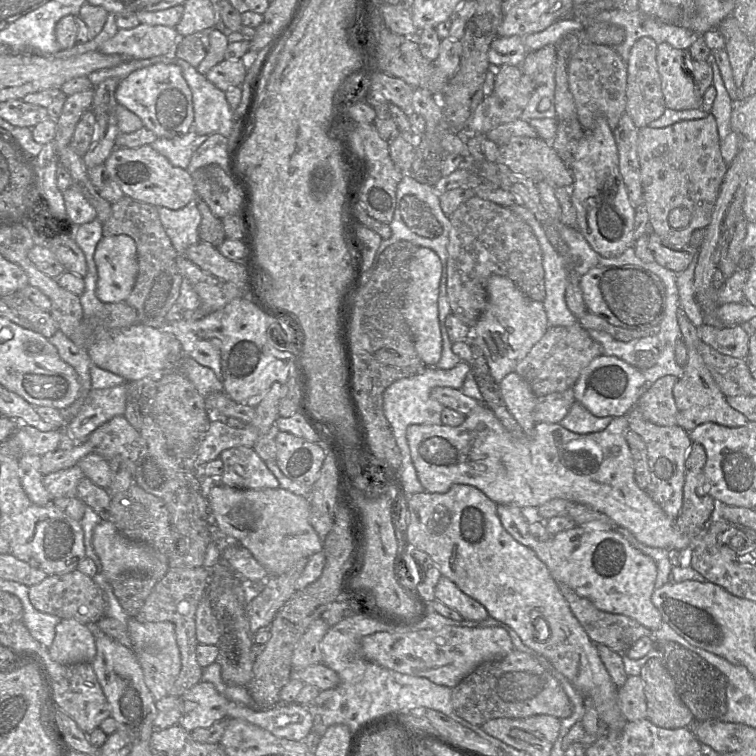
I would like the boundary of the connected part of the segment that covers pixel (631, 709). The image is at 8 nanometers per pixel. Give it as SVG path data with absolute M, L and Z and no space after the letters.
M628 676L625 684L617 690L617 703L626 721L647 719L644 683L640 676Z

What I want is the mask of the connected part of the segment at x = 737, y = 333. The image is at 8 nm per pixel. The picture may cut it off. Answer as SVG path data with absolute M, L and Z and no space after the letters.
M710 325L698 327L701 341L718 352L734 358L746 359L749 356L749 334L741 325L718 328Z

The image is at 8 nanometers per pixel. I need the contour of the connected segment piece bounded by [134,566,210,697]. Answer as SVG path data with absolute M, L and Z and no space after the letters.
M204 566L195 568L170 568L166 575L159 580L144 602L144 605L135 615L141 623L168 621L174 624L176 641L181 655L181 671L168 695L181 697L186 691L202 681L203 668L196 658L195 613L201 599L206 595L209 584L210 569Z

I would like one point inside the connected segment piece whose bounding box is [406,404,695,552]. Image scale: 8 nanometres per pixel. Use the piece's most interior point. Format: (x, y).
(596, 470)

